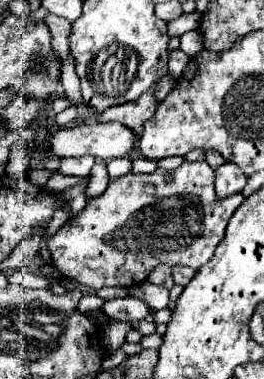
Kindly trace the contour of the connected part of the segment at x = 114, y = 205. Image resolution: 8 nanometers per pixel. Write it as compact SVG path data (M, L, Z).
M185 161L175 171L155 169L153 173L127 173L109 181L109 187L103 195L87 201L85 209L69 219L55 235L47 239L47 251L51 255L51 263L65 277L93 287L99 291L101 287L133 287L143 283L149 273L165 263L169 267L187 265L193 269L203 267L211 261L215 247L225 237L225 227L235 209L241 205L243 195L231 195L227 199L217 199L215 195L215 171L205 161Z

